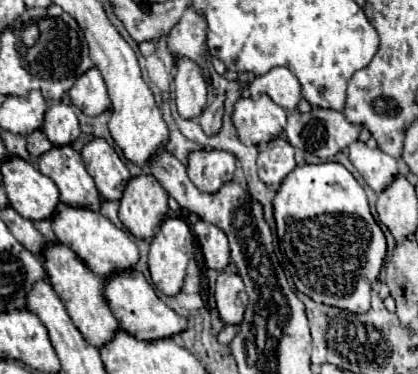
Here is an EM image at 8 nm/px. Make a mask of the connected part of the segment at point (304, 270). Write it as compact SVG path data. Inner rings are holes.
M299 164L283 180L275 200L277 236L297 270L297 290L311 300L363 314L371 306L371 284L379 278L387 256L385 234L377 226L363 186L337 164Z

